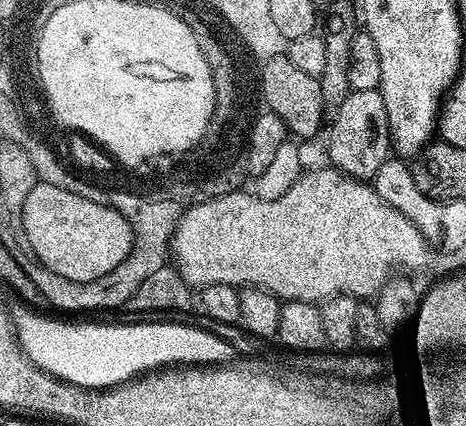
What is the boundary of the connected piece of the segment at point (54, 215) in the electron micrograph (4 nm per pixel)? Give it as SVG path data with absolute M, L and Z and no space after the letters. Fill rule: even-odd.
M38 180L24 200L22 233L30 243L37 261L46 266L51 275L62 277L64 281L72 283L97 284L107 274L112 274L119 269L121 262L127 258L130 249L134 247L134 230L130 227L130 221L126 219L121 209L119 211L114 209L113 205L96 204L85 198L82 193L66 191L49 182Z

